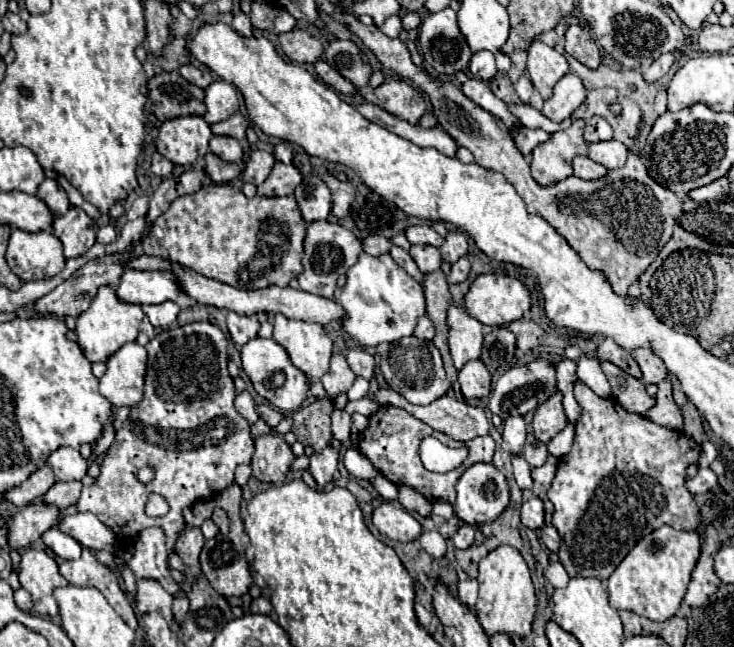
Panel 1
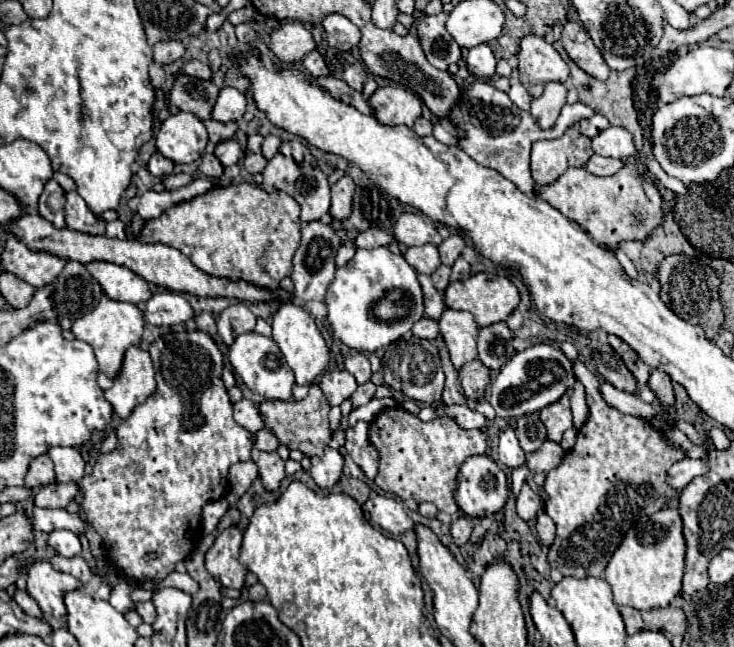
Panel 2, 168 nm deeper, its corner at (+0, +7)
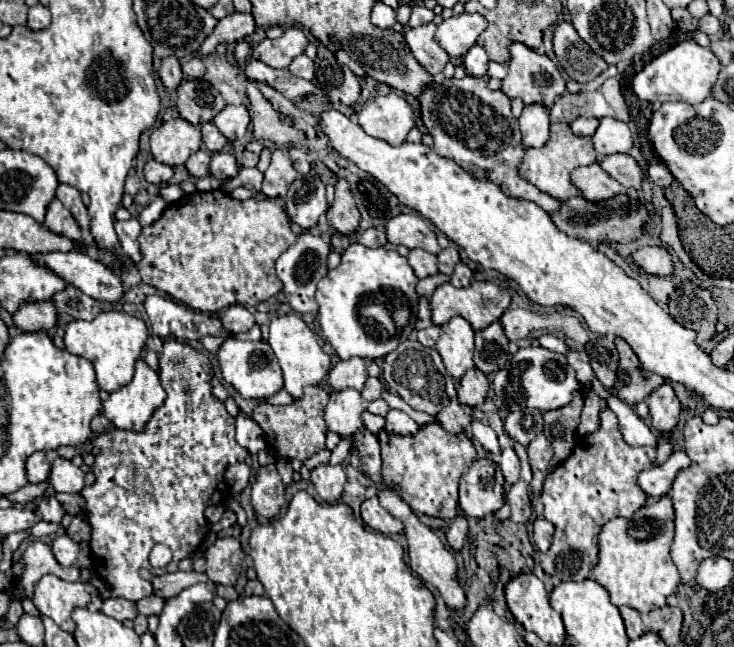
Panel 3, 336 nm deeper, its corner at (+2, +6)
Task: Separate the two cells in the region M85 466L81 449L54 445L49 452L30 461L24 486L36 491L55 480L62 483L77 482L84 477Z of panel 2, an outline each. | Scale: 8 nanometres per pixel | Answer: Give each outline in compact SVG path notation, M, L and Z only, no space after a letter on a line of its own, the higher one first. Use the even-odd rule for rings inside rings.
M54 445L46 455L54 463L55 478L62 483L77 482L84 477L86 462L81 449Z
M43 454L30 461L24 486L26 489L36 491L55 480L54 463L48 455Z

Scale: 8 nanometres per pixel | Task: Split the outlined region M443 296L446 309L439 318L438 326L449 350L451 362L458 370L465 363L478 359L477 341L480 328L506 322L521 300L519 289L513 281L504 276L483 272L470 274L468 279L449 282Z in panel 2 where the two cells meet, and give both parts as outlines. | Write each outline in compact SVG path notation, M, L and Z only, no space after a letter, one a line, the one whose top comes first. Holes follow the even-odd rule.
M488 273L470 274L468 279L449 282L449 286L443 292L446 308L469 311L475 317L479 327L487 327L493 323L506 322L511 313L518 308L521 296L518 287L507 277L490 275Z
M446 308L439 318L438 326L455 369L461 370L465 363L478 359L480 327L472 313Z

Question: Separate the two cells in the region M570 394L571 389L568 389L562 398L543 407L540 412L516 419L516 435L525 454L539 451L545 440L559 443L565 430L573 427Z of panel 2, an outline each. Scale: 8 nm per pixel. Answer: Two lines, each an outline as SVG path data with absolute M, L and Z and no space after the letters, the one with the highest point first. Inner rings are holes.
M568 389L562 398L559 398L555 403L543 407L538 412L541 423L546 429L548 440L559 443L563 438L565 430L573 427L572 414L570 408L571 389Z
M538 412L523 415L523 417L518 417L516 420L516 435L525 454L539 451L541 446L543 446L543 442L548 440L548 437Z

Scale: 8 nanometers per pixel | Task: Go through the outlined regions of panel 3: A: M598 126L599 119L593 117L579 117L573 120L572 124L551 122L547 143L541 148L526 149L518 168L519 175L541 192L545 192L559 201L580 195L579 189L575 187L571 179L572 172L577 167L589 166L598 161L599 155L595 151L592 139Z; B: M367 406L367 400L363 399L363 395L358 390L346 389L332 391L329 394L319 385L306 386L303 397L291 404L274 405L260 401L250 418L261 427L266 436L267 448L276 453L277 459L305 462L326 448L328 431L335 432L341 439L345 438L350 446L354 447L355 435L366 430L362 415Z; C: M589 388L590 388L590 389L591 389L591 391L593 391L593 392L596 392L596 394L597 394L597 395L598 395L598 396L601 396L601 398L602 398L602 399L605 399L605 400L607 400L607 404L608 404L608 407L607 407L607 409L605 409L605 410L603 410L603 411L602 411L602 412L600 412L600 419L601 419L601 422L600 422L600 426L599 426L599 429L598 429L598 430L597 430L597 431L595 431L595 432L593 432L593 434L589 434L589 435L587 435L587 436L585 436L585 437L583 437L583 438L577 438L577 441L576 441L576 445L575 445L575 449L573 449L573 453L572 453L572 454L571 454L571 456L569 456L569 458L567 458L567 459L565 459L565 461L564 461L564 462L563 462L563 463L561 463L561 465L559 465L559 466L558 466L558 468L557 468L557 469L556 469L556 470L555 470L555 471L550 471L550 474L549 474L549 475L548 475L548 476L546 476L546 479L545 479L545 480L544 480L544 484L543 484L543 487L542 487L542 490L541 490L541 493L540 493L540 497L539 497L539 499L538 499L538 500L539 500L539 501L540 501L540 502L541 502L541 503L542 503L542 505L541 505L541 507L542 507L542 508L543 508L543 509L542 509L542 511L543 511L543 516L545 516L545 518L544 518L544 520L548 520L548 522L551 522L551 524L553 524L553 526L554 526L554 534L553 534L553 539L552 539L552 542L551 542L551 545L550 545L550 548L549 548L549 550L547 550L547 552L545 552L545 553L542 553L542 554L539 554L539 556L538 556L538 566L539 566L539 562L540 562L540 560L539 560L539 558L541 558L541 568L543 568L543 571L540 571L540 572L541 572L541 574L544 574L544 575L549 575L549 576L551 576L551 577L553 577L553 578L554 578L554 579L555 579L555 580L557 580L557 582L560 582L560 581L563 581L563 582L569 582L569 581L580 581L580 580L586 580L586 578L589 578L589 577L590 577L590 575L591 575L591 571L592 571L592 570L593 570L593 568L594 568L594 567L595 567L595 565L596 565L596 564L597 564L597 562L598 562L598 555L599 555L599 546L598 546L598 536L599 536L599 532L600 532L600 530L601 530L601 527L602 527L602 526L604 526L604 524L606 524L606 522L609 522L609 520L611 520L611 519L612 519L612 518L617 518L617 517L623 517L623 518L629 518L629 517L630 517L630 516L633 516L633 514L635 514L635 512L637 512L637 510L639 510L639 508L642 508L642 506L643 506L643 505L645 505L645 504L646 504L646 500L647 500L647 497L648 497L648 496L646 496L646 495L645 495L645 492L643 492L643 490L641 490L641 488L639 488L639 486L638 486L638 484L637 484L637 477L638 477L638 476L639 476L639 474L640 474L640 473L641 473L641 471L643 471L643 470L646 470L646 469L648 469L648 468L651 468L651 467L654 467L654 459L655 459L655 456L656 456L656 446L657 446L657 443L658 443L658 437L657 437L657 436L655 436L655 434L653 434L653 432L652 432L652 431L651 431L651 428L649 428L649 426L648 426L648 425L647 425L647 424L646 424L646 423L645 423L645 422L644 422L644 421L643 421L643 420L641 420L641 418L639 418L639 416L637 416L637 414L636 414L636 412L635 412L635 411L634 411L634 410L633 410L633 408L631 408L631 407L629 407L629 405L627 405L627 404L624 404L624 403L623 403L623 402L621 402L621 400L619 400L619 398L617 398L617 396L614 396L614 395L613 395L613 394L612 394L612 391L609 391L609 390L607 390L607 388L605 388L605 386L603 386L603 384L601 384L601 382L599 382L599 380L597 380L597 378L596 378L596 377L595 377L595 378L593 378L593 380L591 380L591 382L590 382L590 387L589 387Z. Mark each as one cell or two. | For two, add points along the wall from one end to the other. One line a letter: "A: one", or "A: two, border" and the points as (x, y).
A: two, border (570, 124), (570, 129), (575, 134), (591, 137)
B: two, border (330, 394), (323, 410), (323, 419), (328, 430)
C: two, border (608, 406), (616, 417), (620, 434), (630, 445), (652, 445), (655, 447)

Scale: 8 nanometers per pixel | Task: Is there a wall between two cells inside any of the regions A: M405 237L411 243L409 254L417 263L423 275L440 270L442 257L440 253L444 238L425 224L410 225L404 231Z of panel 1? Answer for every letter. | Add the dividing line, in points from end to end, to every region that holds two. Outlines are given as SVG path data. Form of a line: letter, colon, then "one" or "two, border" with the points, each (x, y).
A: two, border (411, 245), (427, 244), (440, 248)

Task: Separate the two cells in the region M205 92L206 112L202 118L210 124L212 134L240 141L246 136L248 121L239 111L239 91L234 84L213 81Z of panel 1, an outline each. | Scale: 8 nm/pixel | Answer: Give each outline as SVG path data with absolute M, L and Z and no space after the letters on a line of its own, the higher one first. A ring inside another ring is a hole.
M220 79L220 81L213 81L204 92L206 112L202 118L207 124L221 122L239 111L240 96L234 84Z
M236 112L230 118L216 122L210 125L212 134L219 137L230 137L240 141L246 136L245 131L248 128L248 121L242 114Z

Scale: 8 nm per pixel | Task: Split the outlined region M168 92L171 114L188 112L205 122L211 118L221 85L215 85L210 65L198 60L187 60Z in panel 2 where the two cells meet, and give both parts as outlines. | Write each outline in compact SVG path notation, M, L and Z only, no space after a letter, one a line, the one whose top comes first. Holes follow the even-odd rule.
M187 60L185 65L182 66L182 71L185 75L189 75L191 77L196 77L196 79L203 80L213 80L214 74L210 69L210 65L207 63L203 63L198 60Z
M180 72L175 77L174 82L167 95L169 100L167 108L171 114L188 112L199 117L203 122L211 118L211 113L213 112L215 100L217 99L221 85L215 85L215 80L196 79L196 77L185 75L183 72Z

